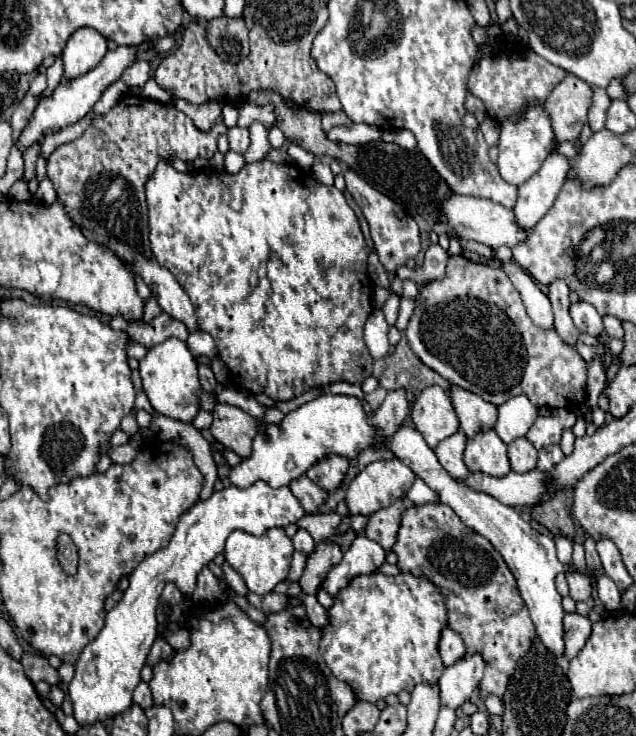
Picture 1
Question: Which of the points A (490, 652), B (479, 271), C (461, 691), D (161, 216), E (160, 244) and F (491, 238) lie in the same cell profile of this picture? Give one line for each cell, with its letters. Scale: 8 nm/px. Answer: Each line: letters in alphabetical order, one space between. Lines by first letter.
A
B
C
D E
F

